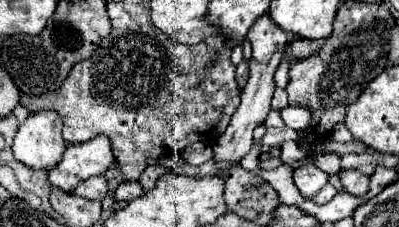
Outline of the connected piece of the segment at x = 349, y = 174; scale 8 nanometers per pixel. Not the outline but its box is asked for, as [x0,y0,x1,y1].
[340,170,370,198]

